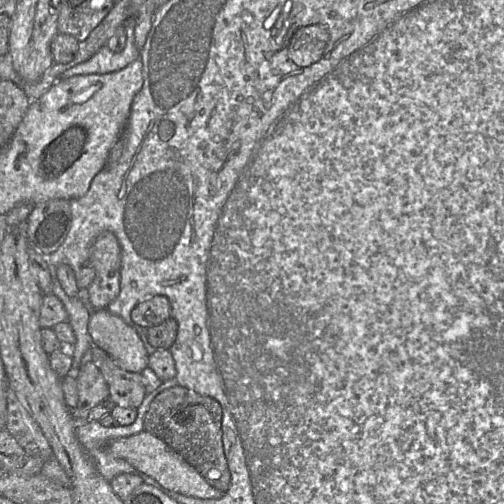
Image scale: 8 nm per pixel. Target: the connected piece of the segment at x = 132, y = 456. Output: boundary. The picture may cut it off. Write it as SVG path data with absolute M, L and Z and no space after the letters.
M145 430L129 437L116 439L108 445L108 448L114 457L126 460L136 470L152 477L163 487L173 492L200 499L217 499L223 495L207 483L192 466L165 442Z

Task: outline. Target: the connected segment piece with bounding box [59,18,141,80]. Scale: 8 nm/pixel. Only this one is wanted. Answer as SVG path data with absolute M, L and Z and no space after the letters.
M130 18L125 22L127 38L122 51L113 52L105 45L87 61L64 70L60 74L59 80L68 79L78 75L115 72L139 58L141 51L135 44L135 23L136 21L133 18Z

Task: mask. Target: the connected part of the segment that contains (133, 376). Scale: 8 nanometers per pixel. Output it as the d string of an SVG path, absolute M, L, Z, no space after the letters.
M95 345L91 346L92 363L103 375L108 388L109 400L116 406L137 409L147 391L141 373L133 373L120 368L108 354Z

